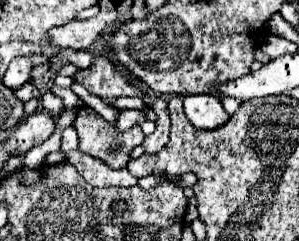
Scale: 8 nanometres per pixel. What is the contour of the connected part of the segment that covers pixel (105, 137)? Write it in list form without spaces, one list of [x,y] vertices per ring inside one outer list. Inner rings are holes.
[[[82,108],[74,120],[74,128],[80,138],[80,150],[100,158],[110,168],[124,168],[130,160],[130,152],[134,146],[141,145],[146,135],[139,125],[126,132],[120,132],[114,124],[106,122],[92,108]],[[112,146],[118,146],[112,150]]]

